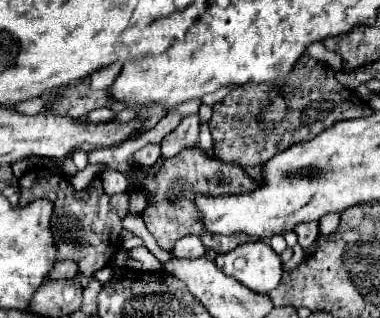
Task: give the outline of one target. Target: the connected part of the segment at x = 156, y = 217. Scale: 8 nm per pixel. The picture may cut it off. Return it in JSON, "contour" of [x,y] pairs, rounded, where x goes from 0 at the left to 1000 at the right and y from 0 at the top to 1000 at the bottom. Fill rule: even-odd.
{"contour":[[[495,465],[495,472],[479,472],[458,497],[421,497],[405,522],[389,522],[384,535],[358,528],[353,541],[368,547],[368,553],[358,553],[363,585],[389,616],[389,648],[374,667],[374,686],[384,698],[389,730],[411,748],[421,780],[442,786],[458,774],[458,761],[468,748],[500,742],[500,736],[526,742],[532,767],[547,786],[563,786],[568,799],[605,792],[611,780],[621,780],[626,767],[642,761],[642,742],[568,742],[568,736],[547,736],[537,717],[526,717],[526,686],[516,679],[516,642],[511,642],[516,604],[526,604],[537,616],[579,616],[579,610],[600,610],[611,597],[637,604],[637,591],[647,591],[647,604],[658,604],[663,591],[674,591],[674,560],[663,560],[653,541],[642,547],[647,560],[637,560],[637,528],[626,528],[616,516],[605,516],[605,522],[584,516],[568,497],[553,497],[526,465]],[[605,541],[632,541],[632,553],[626,547],[616,553]]]}

